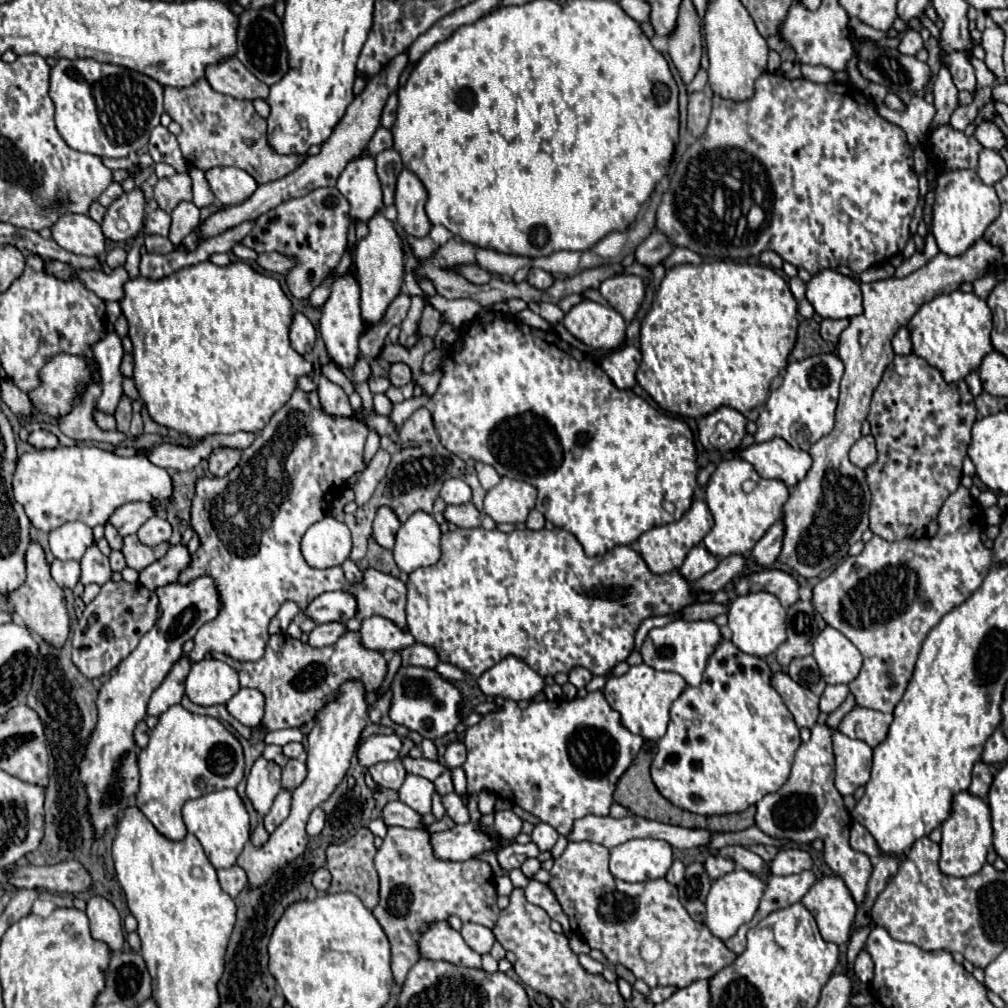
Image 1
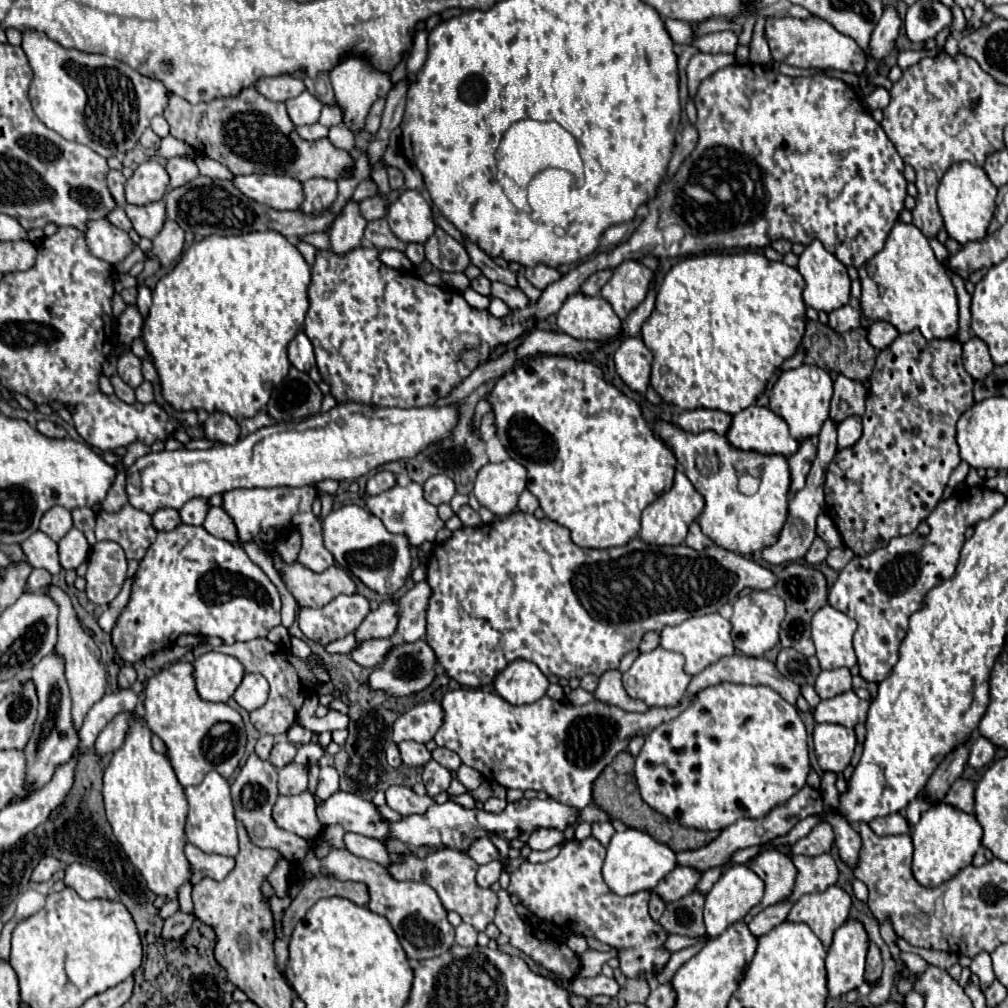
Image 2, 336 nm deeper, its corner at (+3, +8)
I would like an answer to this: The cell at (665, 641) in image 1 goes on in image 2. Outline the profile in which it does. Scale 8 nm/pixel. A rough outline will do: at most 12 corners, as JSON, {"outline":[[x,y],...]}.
{"outline":[[718,612],[666,626],[660,646],[686,658],[694,676],[734,654]]}

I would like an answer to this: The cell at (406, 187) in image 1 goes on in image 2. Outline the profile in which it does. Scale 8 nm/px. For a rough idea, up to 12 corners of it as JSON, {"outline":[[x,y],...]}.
{"outline":[[402,190],[386,216],[402,242],[424,244],[436,224],[418,190]]}

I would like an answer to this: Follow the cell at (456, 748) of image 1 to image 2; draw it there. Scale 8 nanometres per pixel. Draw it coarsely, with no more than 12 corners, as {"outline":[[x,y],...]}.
{"outline":[[448,748],[432,752],[438,764],[456,772],[462,764],[460,756]]}

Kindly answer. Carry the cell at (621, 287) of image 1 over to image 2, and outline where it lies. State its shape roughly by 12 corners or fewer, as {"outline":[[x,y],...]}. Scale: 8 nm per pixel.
{"outline":[[636,260],[614,268],[602,298],[624,320],[648,292],[652,270]]}

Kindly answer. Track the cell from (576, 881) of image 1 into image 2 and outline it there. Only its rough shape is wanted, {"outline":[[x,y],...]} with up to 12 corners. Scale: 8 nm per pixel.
{"outline":[[570,840],[522,862],[508,892],[536,916],[618,950],[626,978],[672,952],[650,892],[614,894],[606,848]]}

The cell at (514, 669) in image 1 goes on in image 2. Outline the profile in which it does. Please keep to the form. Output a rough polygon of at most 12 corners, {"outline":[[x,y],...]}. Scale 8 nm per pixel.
{"outline":[[514,660],[494,678],[506,702],[524,706],[546,694],[536,664]]}

